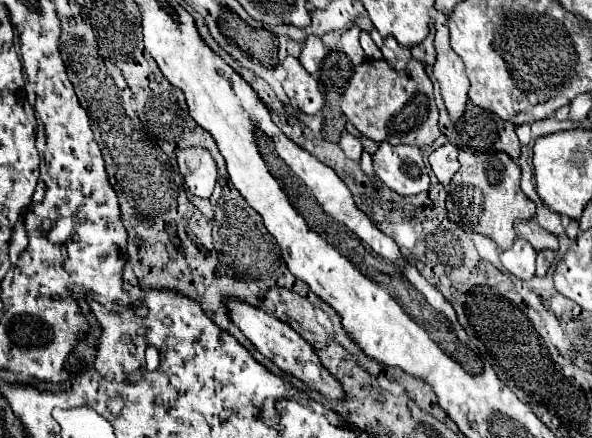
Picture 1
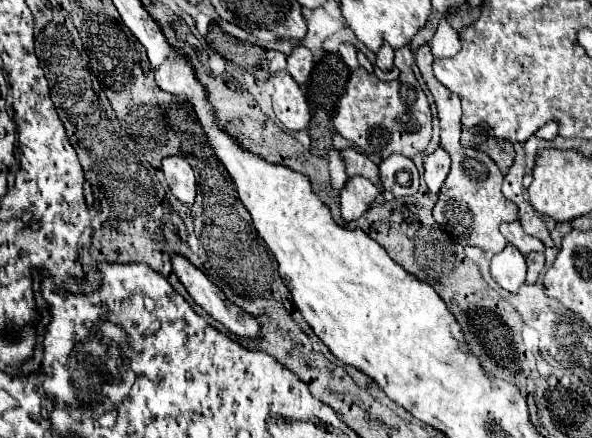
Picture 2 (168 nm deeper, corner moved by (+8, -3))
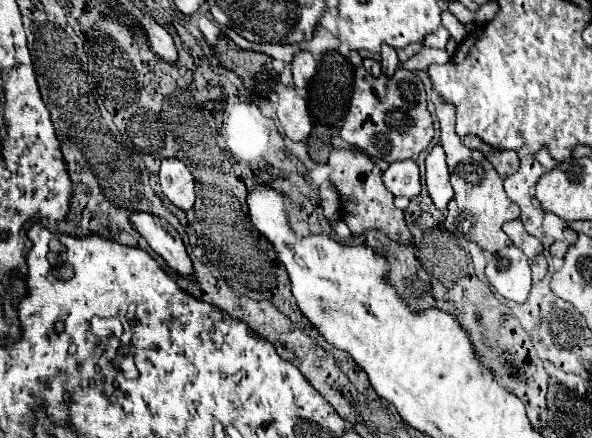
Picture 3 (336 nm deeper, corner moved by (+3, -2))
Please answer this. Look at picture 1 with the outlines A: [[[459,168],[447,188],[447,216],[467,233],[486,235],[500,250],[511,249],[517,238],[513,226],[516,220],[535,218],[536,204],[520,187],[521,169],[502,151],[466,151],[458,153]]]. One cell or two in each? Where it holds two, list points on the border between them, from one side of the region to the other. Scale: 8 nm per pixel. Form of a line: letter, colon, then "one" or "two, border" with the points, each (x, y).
A: one

